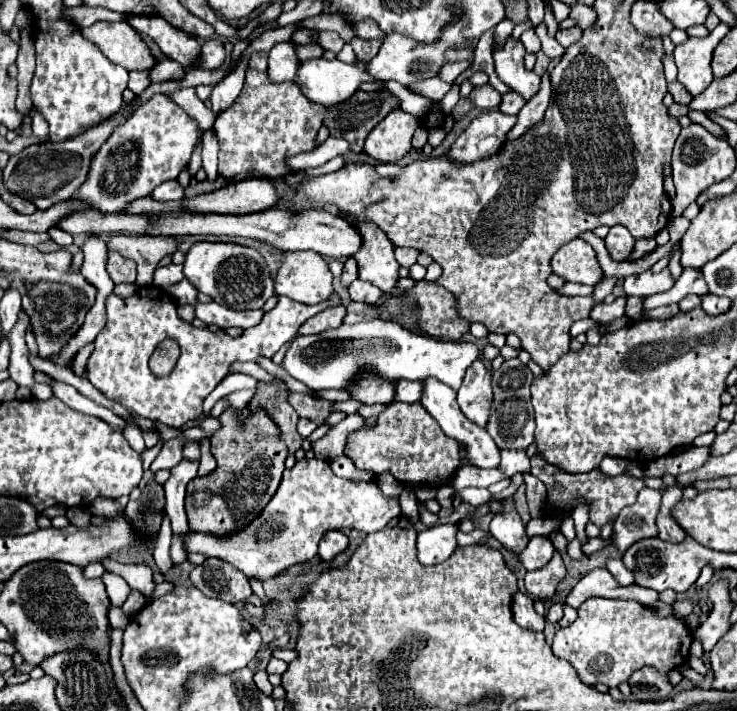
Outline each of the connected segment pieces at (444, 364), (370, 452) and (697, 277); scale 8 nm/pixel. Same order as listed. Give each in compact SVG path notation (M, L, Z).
M371 318L369 322L341 324L339 328L329 328L313 336L297 336L285 354L283 368L311 390L347 390L357 376L367 372L373 372L387 382L433 376L457 390L463 382L465 370L473 360L477 360L477 356L479 350L473 342L425 338L399 326L397 322Z
M419 402L389 404L387 410L377 416L377 424L373 428L363 426L361 430L357 430L349 436L345 454L355 462L357 468L371 470L373 474L381 474L381 472L389 470L403 484L421 482L421 484L439 484L441 486L441 484L449 482L449 478L453 478L453 474L461 462L459 460L459 442L453 442L453 438L445 438L445 432L441 430L441 426L437 426L437 422L433 422L433 418L429 418L429 412Z
M683 268L683 274L679 276L679 280L675 282L673 290L665 292L665 294L655 294L643 300L643 310L653 310L659 306L669 306L669 304L677 304L681 298L685 298L687 294L707 294L707 284L703 280L701 270L697 268Z

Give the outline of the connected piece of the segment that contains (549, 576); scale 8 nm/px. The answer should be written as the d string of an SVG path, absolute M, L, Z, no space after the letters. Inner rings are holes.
M555 556L539 570L525 574L525 590L539 600L551 600L557 592L557 584L565 578L565 564L561 564L561 556Z

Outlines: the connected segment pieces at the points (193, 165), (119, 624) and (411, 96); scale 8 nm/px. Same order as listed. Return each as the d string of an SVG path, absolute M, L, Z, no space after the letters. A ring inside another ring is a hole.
M199 138L199 142L195 144L195 150L191 154L191 160L189 160L189 172L191 172L191 176L195 176L197 170L201 168L201 148L203 148L203 140Z
M111 607L108 611L108 618L111 628L125 628L128 626L130 619L125 616L121 607Z
M386 81L385 88L400 98L400 108L404 112L410 113L418 119L422 119L427 114L433 103L429 98L412 93L407 87L396 81Z

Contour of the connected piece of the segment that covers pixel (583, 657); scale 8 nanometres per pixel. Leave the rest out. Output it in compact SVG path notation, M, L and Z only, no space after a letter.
M589 598L577 612L577 620L555 634L553 654L575 666L579 678L589 686L599 682L623 684L643 666L651 666L657 672L667 674L689 660L693 638L687 624L675 616L663 618L641 602L609 598Z

